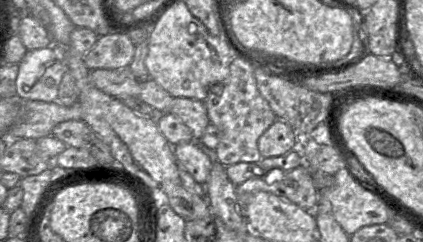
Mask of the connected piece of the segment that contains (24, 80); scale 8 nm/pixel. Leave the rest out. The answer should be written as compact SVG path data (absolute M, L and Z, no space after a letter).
M56 45L28 50L18 66L18 97L43 102L54 102L57 99L66 65L64 55Z

